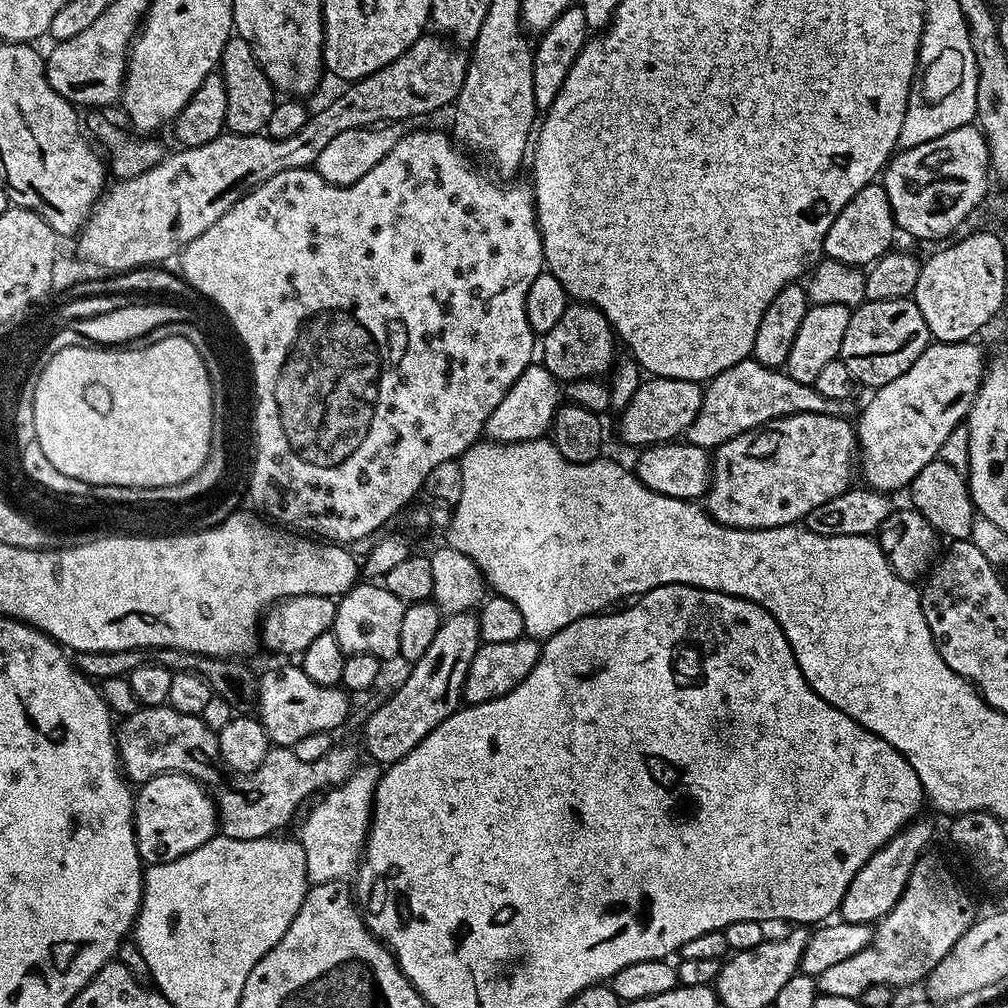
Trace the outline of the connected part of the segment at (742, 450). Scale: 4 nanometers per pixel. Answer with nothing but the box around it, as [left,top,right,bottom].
[706,412,858,528]

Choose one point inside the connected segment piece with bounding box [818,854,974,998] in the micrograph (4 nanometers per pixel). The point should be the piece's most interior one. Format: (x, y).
(908, 942)

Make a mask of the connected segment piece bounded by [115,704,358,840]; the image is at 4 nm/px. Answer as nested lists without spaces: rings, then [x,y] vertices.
[[[163,704],[153,708],[144,706],[139,712],[123,717],[115,729],[115,734],[116,752],[120,756],[121,769],[133,785],[139,786],[151,776],[159,776],[161,772],[181,772],[183,776],[194,777],[206,789],[216,806],[219,831],[225,836],[239,840],[253,840],[279,833],[279,828],[284,828],[291,822],[292,815],[299,810],[303,800],[311,801],[317,794],[329,788],[337,788],[339,784],[346,782],[348,775],[358,766],[356,752],[348,744],[337,743],[325,756],[318,758],[318,762],[301,762],[298,754],[294,754],[291,748],[272,746],[269,747],[266,758],[262,766],[258,766],[258,770],[236,772],[230,766],[226,766],[222,758],[219,735],[210,730],[210,726],[206,726],[206,722],[202,722],[200,716],[182,714]]]

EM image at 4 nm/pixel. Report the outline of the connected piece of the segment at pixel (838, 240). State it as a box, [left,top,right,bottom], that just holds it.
[823,182,898,266]

